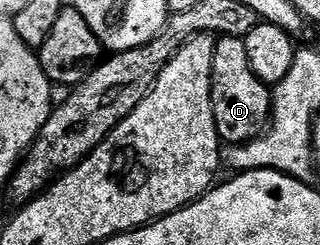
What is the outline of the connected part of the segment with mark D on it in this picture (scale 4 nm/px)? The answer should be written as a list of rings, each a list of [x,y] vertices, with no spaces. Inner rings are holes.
[[[223,38],[214,51],[213,106],[219,138],[231,146],[244,146],[267,132],[273,120],[273,92],[251,68],[249,48],[244,41]]]

